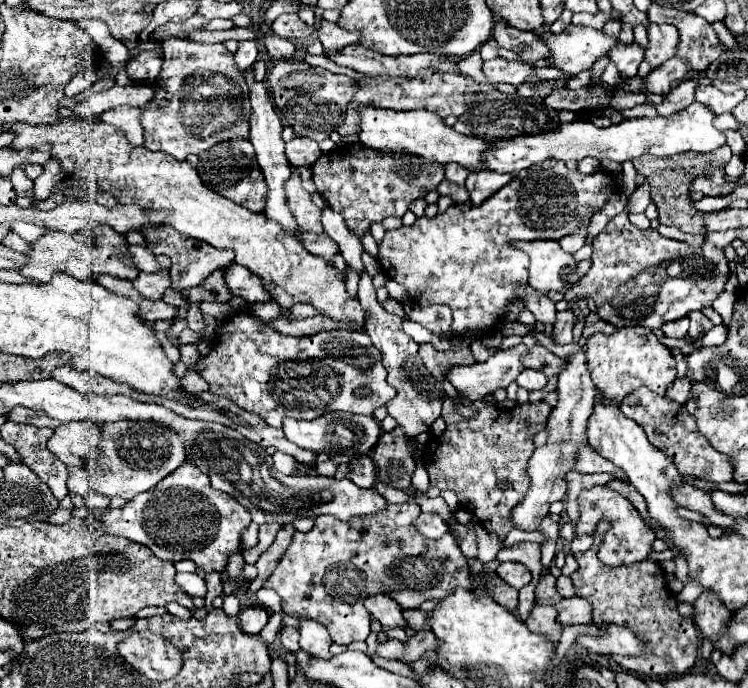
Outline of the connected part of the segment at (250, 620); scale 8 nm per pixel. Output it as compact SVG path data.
M246 606L238 614L238 624L248 634L260 634L260 630L268 624L268 612L260 606Z

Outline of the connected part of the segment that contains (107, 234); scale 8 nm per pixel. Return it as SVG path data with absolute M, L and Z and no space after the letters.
M96 226L96 228L84 228L74 234L66 232L50 232L42 236L38 242L32 244L32 252L28 252L28 264L20 270L20 274L34 278L38 282L48 282L56 272L64 272L68 276L74 276L78 280L92 280L98 274L110 274L124 280L136 280L138 268L124 264L124 258L118 256L118 252L126 250L128 242L120 232L114 232L114 228L108 226Z

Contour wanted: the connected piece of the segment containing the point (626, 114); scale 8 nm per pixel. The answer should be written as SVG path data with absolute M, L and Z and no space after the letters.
M643 104L631 109L620 110L620 114L622 118L628 120L628 118L656 117L658 112L654 106Z

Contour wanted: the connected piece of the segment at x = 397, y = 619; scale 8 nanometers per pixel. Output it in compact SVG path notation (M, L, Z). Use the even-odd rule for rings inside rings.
M376 594L372 598L366 598L364 606L386 628L404 628L406 626L400 606L384 594Z

